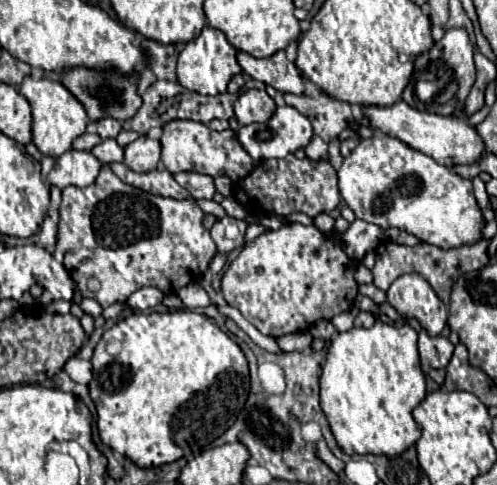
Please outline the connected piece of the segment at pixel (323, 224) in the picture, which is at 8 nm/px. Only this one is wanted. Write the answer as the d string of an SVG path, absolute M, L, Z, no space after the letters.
M318 214L314 218L314 226L322 232L332 232L334 230L334 218L330 214Z

